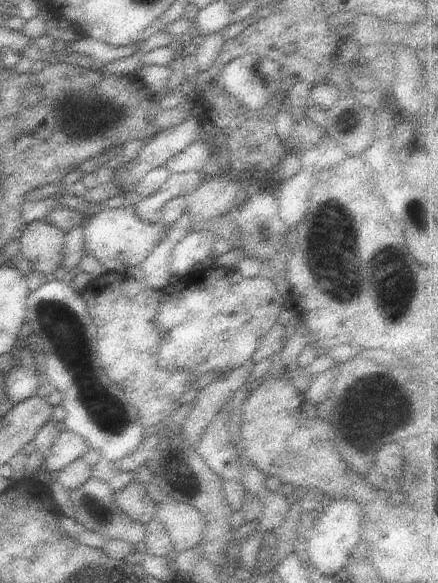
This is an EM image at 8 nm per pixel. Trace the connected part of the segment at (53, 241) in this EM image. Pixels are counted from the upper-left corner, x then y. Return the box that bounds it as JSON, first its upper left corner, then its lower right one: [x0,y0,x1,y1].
[18,217,65,275]

